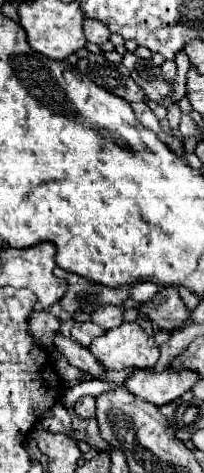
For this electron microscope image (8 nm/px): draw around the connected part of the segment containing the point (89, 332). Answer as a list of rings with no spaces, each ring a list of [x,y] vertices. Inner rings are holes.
[[[84,322],[84,324],[74,324],[70,328],[70,334],[76,342],[80,342],[82,346],[90,346],[90,342],[96,338],[96,336],[102,336],[106,330],[102,330],[98,324],[94,322]]]

